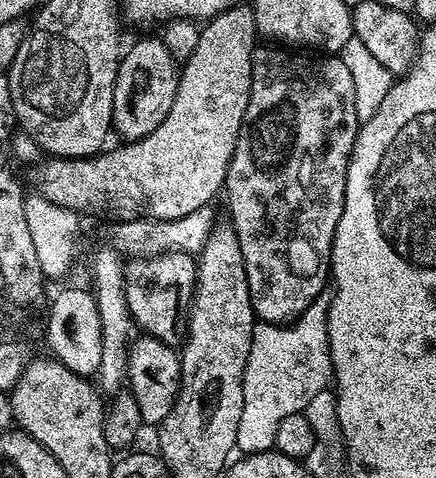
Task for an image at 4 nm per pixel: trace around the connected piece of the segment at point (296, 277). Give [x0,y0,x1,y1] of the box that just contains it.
[224,47,360,325]

